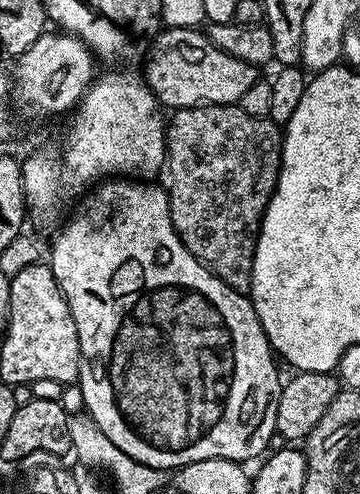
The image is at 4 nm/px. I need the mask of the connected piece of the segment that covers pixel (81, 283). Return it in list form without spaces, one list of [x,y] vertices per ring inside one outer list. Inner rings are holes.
[[[105,179],[94,184],[93,193],[84,194],[86,197],[82,199],[81,206],[74,211],[73,218],[58,231],[57,238],[53,241],[53,250],[47,257],[47,263],[53,268],[55,279],[71,307],[71,315],[79,331],[79,384],[85,400],[84,412],[93,418],[99,431],[107,435],[119,450],[149,468],[176,471],[183,465],[203,459],[227,459],[249,463],[252,457],[260,458],[270,448],[269,440],[274,440],[277,431],[275,415],[283,377],[277,374],[278,362],[275,360],[273,347],[259,323],[259,315],[255,315],[255,307],[248,296],[237,293],[227,283],[219,280],[207,266],[195,259],[195,255],[191,255],[191,251],[187,251],[187,247],[183,247],[171,219],[168,192],[162,186],[160,189],[159,186],[148,185],[145,181],[148,180]]]

